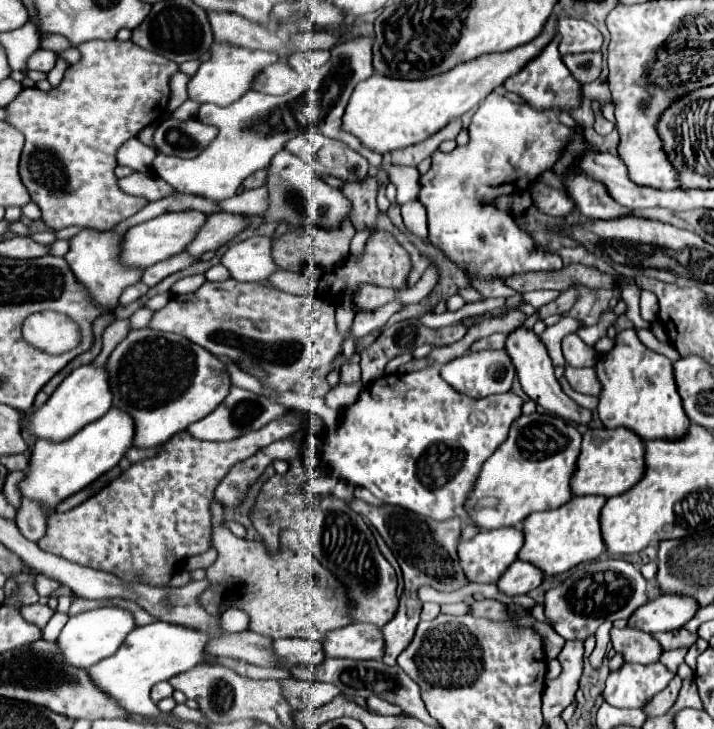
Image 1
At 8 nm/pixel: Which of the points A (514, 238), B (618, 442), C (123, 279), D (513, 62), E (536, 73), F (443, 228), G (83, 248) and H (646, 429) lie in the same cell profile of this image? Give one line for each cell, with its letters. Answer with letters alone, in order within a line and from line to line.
A F
B
C G
D
E
H

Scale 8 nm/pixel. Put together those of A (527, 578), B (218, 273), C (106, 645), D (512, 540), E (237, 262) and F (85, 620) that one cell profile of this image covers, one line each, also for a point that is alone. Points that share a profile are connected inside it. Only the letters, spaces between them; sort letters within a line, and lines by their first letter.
A
B
C F
D
E

